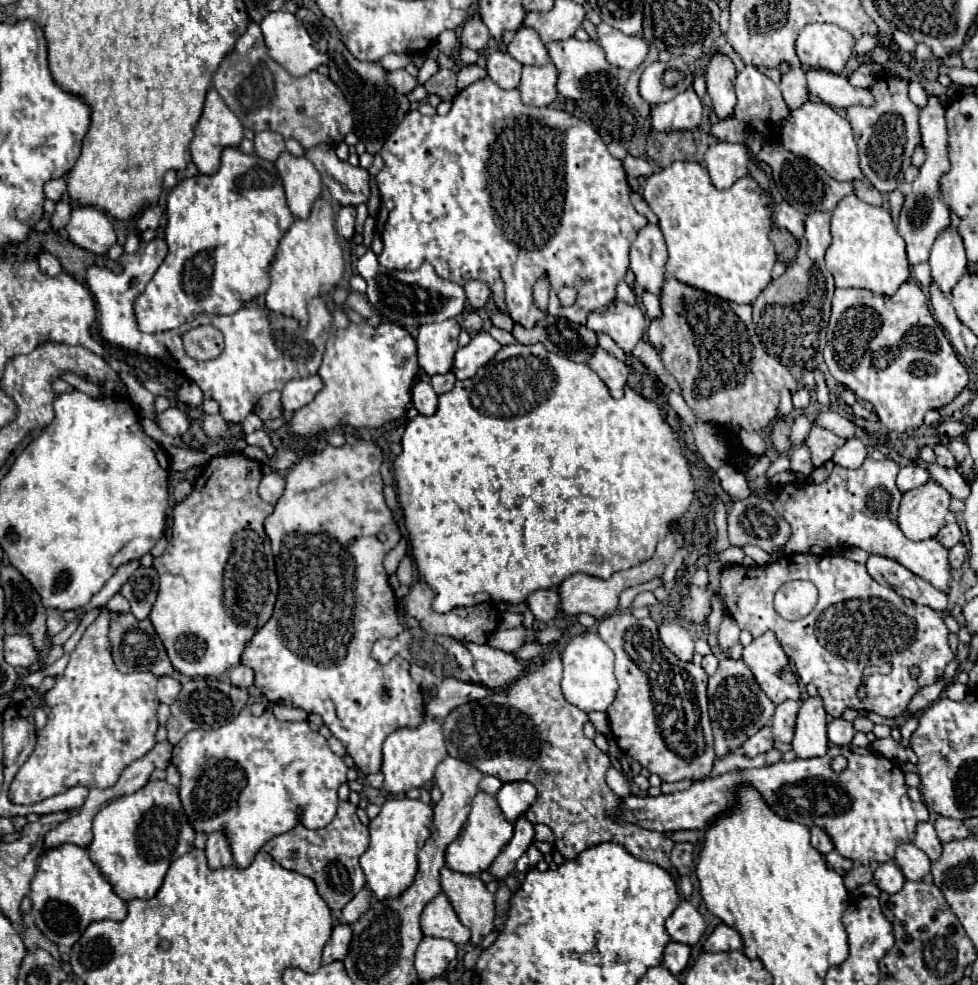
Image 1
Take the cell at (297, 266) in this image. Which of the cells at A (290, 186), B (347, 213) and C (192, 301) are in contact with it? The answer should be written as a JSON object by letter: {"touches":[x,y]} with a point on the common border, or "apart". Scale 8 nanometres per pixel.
{"A":{"touches":[310,208]},"B":{"touches":[335,228]},"C":{"touches":[275,257]}}

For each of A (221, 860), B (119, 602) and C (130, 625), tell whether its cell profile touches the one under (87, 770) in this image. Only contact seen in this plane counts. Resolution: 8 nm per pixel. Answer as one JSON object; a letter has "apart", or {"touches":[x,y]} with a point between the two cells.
{"A":"apart","B":{"touches":[110,610]},"C":{"touches":[113,659]}}

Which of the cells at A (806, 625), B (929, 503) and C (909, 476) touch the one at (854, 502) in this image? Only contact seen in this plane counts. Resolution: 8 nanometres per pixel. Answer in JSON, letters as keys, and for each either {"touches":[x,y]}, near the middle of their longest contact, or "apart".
{"A":{"touches":[798,552]},"B":{"touches":[902,529]},"C":{"touches":[896,482]}}

